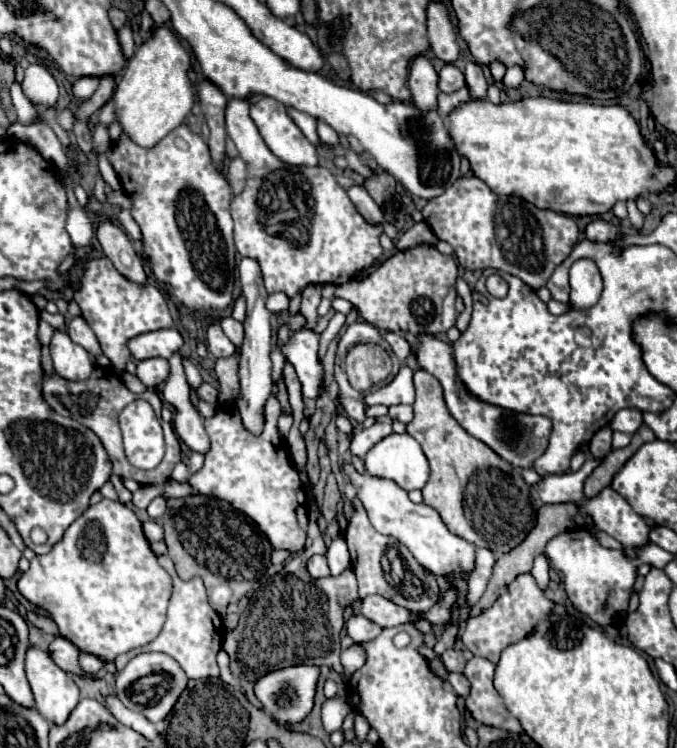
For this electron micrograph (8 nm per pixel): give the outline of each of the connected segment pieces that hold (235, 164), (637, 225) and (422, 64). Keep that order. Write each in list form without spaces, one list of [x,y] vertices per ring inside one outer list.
[[[231,158],[227,162],[225,178],[233,188],[233,194],[239,194],[239,190],[243,190],[245,186],[245,162],[241,158]]]
[[[627,202],[627,210],[629,210],[629,222],[635,230],[641,230],[643,228],[643,214],[637,210],[635,202]]]
[[[425,56],[413,58],[409,66],[409,90],[413,96],[413,104],[419,106],[419,110],[433,110],[437,108],[437,72]]]

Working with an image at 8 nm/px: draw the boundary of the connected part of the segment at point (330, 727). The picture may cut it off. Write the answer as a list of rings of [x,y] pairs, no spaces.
[[[335,696],[331,700],[327,700],[323,704],[323,712],[321,712],[321,718],[323,718],[323,728],[327,732],[335,732],[341,728],[345,716],[351,712],[351,704],[347,700],[347,696]]]

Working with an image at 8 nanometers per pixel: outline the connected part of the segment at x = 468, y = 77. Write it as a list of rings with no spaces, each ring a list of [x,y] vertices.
[[[469,62],[465,66],[465,82],[467,82],[467,88],[469,88],[469,94],[473,100],[485,100],[487,96],[487,80],[483,76],[483,68],[475,62]]]

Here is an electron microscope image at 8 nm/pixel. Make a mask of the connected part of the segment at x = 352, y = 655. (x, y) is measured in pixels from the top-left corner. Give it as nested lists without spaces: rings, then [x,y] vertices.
[[[351,646],[347,648],[343,654],[341,654],[341,664],[343,665],[344,673],[340,675],[340,679],[343,683],[347,684],[350,681],[351,676],[359,666],[363,666],[365,658],[363,658],[363,650],[359,650],[357,646]]]

